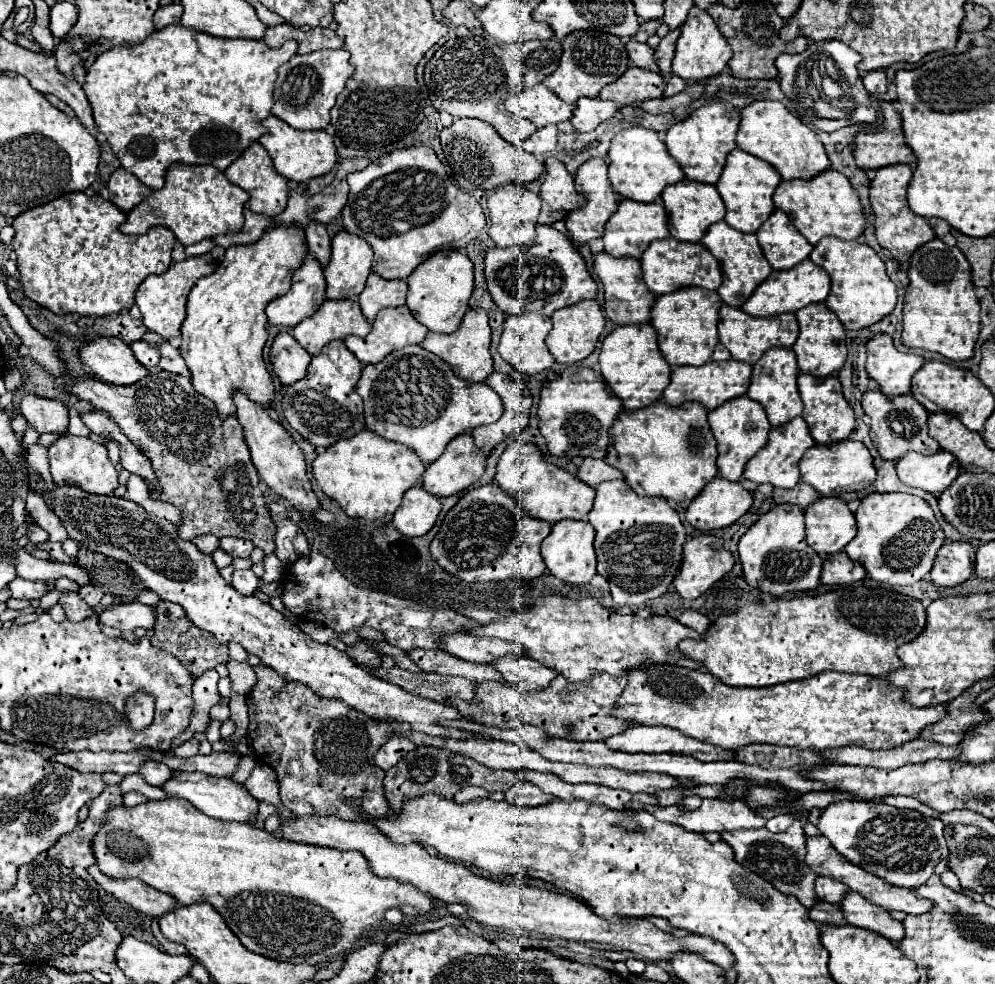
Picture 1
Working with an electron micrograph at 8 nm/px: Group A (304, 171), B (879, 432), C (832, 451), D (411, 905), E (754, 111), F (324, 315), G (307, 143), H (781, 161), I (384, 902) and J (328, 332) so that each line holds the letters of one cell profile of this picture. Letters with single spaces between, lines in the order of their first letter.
A G
B
C
D I
E H
F J

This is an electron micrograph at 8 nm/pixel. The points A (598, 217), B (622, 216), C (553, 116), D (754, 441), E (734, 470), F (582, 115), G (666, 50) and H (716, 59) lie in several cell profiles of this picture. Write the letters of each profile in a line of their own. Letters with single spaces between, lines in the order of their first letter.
A
B
C
D E
F
G
H

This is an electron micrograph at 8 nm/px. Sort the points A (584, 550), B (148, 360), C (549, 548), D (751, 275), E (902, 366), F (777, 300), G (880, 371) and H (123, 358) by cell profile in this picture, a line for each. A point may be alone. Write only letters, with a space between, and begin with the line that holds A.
A C
B
D
E G
F
H

